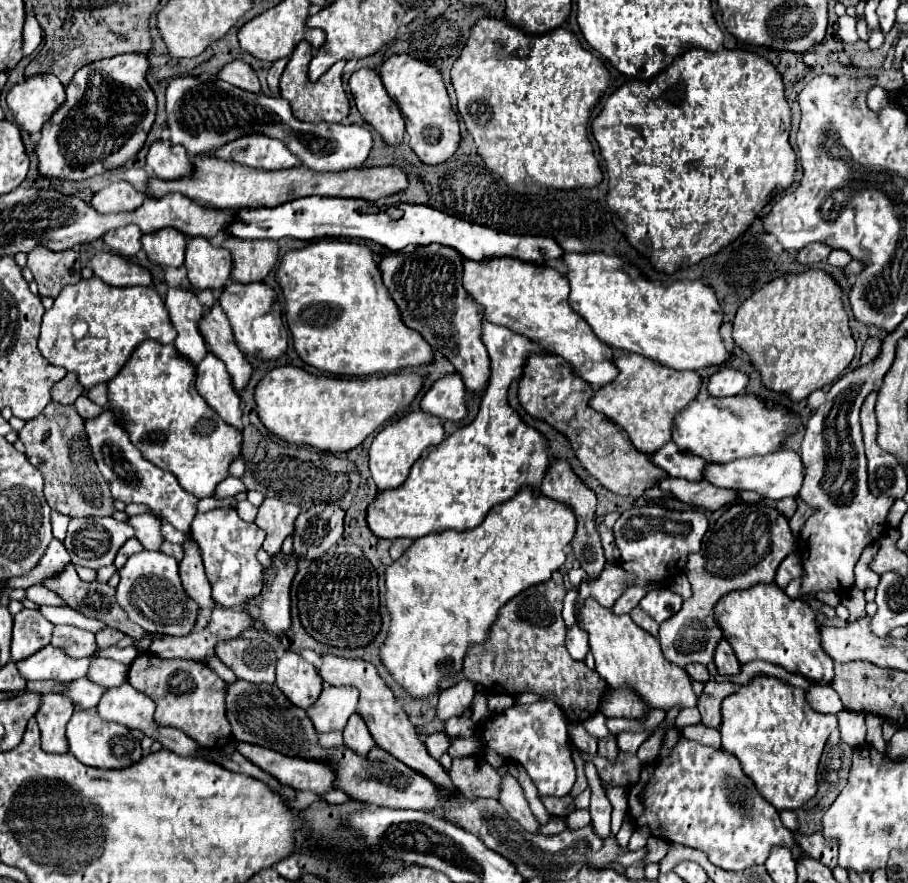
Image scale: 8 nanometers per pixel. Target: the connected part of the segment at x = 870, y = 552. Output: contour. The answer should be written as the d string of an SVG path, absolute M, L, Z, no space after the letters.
M877 543L875 545L869 545L865 551L863 551L863 555L861 555L861 559L859 559L859 563L855 565L854 573L855 573L855 585L856 588L859 588L865 591L868 588L876 588L879 584L880 575L873 572L869 565L871 565L871 561L873 561L873 557L877 554L879 546Z

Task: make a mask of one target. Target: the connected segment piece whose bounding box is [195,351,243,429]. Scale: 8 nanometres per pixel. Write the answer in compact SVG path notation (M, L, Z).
M211 351L197 365L197 393L221 415L221 419L237 429L241 425L239 395L233 389L231 375L225 369L225 363L219 361Z

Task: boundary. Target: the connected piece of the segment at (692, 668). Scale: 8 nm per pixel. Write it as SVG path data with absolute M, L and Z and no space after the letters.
M691 663L691 665L687 665L685 669L687 669L689 677L691 677L691 679L695 679L695 681L707 683L707 681L711 679L711 677L709 677L709 671L707 671L707 667L705 667L705 665L699 665L699 663Z

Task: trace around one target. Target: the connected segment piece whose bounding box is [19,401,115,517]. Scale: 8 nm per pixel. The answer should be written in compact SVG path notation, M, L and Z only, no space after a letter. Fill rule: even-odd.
M51 401L45 411L25 423L19 431L19 441L25 445L25 455L45 479L45 499L51 509L57 509L69 517L89 515L113 515L113 497L109 485L101 477L87 443L83 419L73 405L61 405ZM93 495L93 497L87 497Z

